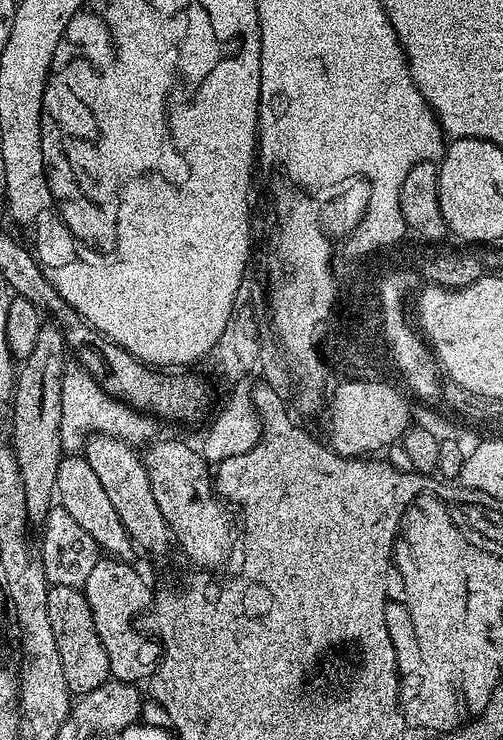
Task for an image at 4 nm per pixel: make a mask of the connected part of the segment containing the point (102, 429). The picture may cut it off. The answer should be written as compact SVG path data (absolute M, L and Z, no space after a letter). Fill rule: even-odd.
M65 367L62 378L62 426L60 427L65 449L79 449L85 439L93 434L113 436L133 446L144 446L156 436L154 435L156 427L158 424L153 417L141 414L135 408L129 408L127 404L114 400L104 393L100 383L85 368Z

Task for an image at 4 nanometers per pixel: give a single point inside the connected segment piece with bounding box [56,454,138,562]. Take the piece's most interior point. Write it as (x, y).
(79, 491)

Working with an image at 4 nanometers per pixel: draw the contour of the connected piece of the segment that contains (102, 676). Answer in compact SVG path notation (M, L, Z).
M54 584L48 590L48 609L50 630L54 634L54 643L58 645L58 658L62 658L62 674L66 674L69 693L81 697L90 690L98 690L98 686L110 679L112 671L106 646L102 646L102 638L98 638L98 630L94 630L90 602L86 602L81 589Z

